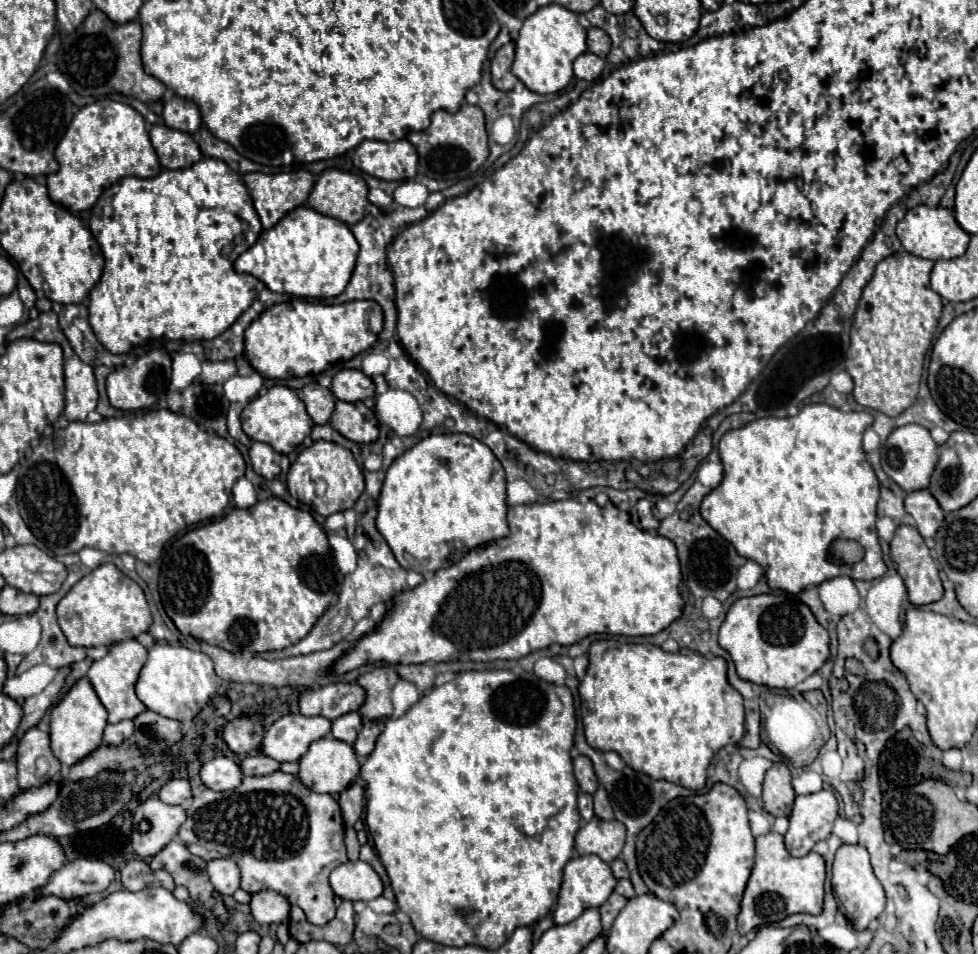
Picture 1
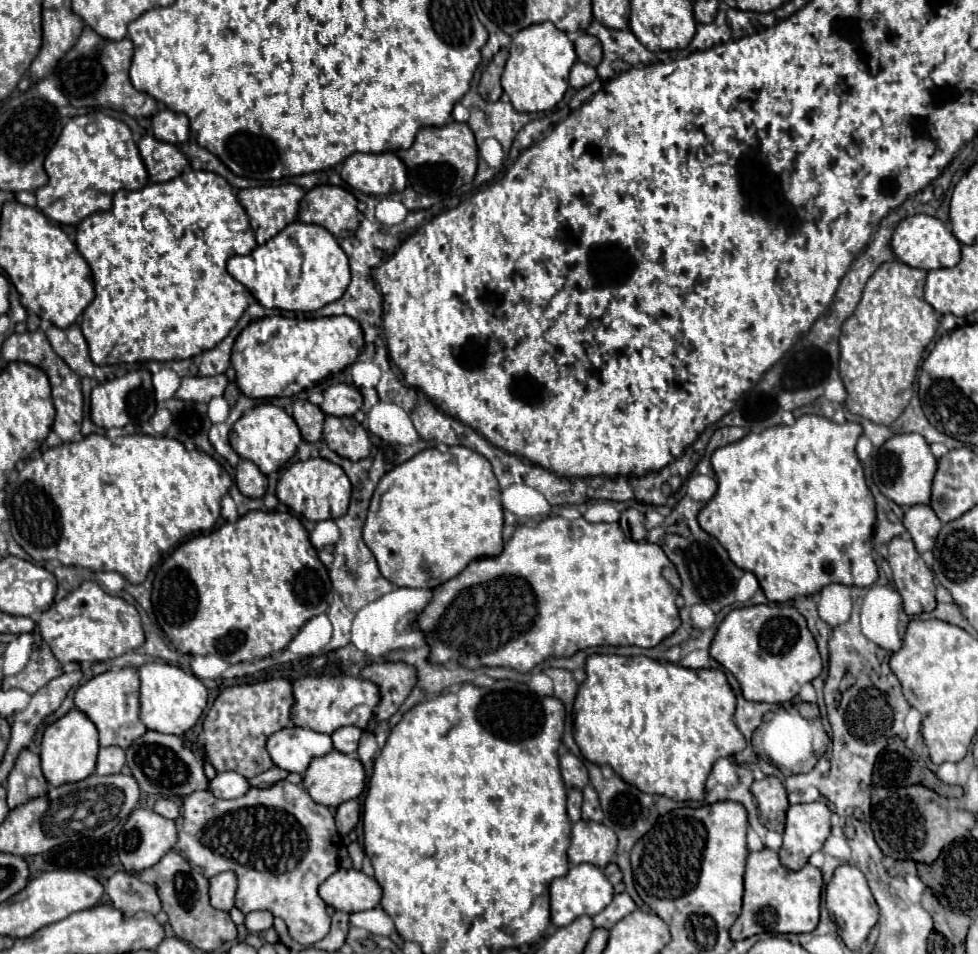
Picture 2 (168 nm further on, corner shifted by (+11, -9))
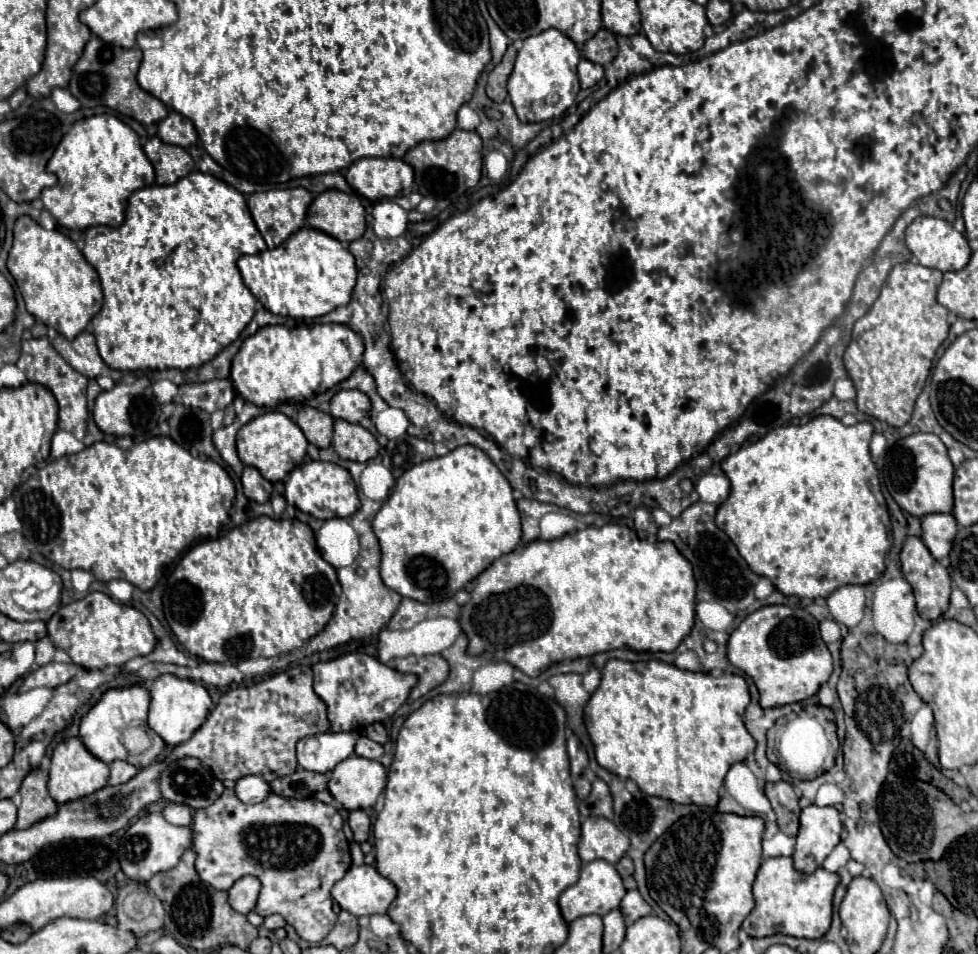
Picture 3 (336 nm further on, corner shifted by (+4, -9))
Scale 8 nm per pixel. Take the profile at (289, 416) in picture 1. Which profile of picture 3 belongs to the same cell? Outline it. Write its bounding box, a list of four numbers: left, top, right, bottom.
[236,411,308,483]

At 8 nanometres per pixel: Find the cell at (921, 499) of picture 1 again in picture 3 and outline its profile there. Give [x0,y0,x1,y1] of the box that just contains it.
[922,513,958,559]

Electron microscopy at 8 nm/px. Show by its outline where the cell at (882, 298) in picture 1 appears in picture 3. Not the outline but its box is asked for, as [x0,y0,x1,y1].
[844,261,948,427]

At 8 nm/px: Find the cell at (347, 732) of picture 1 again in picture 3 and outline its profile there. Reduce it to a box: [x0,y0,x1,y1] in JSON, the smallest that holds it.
[356,735,384,759]

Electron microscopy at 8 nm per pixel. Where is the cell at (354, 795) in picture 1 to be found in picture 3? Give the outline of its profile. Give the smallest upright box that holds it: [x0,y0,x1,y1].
[348,811,370,843]

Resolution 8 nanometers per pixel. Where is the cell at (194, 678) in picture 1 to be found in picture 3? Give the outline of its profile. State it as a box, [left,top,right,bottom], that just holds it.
[148,675,212,747]

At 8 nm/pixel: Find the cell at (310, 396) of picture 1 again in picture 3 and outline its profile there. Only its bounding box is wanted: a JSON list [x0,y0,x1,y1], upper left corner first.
[296,407,334,449]

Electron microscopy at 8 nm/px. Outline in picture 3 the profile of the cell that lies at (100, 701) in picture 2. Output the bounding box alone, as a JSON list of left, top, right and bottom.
[80,685,148,763]

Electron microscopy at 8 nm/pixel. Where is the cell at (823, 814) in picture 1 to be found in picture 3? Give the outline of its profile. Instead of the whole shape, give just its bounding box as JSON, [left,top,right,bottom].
[794,805,840,873]

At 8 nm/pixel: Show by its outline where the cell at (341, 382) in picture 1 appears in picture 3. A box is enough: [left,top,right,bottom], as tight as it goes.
[330,389,370,423]

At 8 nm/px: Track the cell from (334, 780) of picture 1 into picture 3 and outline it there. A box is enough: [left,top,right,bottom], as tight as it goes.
[328,755,386,811]

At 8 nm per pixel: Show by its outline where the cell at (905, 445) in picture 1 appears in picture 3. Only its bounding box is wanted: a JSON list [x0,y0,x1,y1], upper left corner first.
[882,433,954,517]

